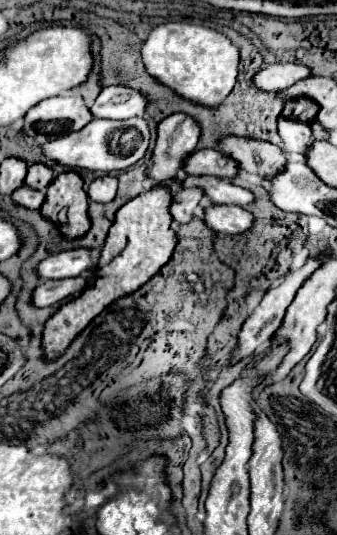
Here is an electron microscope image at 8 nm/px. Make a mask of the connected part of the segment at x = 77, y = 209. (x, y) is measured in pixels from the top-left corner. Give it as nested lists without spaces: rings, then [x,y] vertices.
[[[66,171],[60,173],[52,185],[48,185],[46,191],[46,201],[42,205],[42,215],[50,217],[52,221],[58,219],[58,213],[62,209],[66,209],[66,217],[68,217],[68,227],[60,229],[64,237],[74,239],[74,237],[82,237],[88,227],[90,227],[90,219],[86,215],[88,209],[88,195],[82,189],[84,181],[76,171]]]

